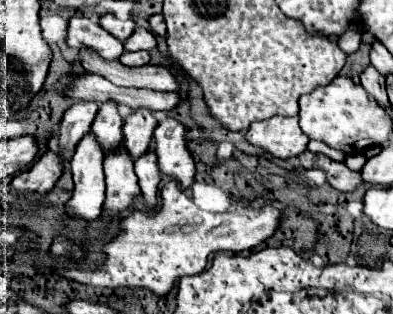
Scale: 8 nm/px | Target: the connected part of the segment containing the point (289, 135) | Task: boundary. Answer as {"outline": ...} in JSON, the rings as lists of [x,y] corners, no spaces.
{"outline":[[[280,115],[252,123],[248,127],[246,139],[278,159],[300,155],[310,141],[300,131],[296,117],[280,117]]]}

